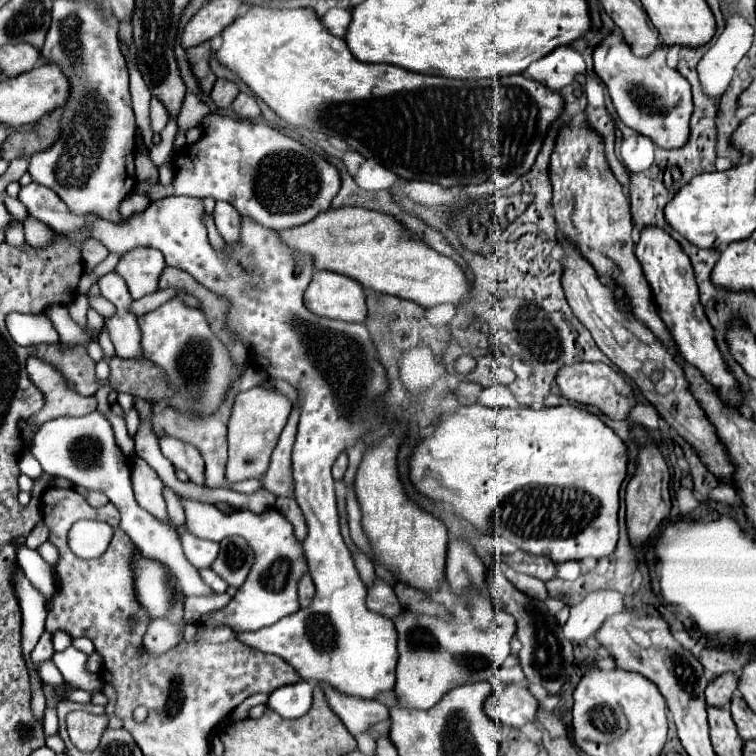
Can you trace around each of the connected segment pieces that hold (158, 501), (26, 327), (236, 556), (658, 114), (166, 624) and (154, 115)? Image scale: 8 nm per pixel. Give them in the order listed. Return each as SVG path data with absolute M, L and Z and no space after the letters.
M142 459L134 461L134 467L132 467L132 485L134 485L134 495L136 495L138 505L142 509L146 509L148 513L152 513L162 523L170 525L178 535L182 535L184 527L174 525L170 521L168 513L166 513L166 503L162 499L162 487L164 487L164 483L156 475L156 471L146 461L142 461Z
M10 313L6 317L6 327L12 339L22 347L40 343L58 343L58 333L44 313L40 315Z
M232 537L220 541L220 553L214 561L214 571L226 579L228 585L240 587L246 581L246 575L254 563L252 547L246 543L246 539Z
M622 35L606 37L594 49L594 71L608 87L612 103L620 121L652 139L662 149L680 149L690 137L690 117L692 117L692 95L690 83L674 69L666 65L666 51L670 47L658 47L650 57L634 57Z
M158 617L150 623L146 635L144 635L144 647L150 653L164 653L170 647L174 647L180 641L180 625L168 621L166 617Z
M152 97L152 101L150 101L150 119L152 119L152 131L160 133L164 129L166 121L168 121L168 111L166 111L166 107L160 99Z

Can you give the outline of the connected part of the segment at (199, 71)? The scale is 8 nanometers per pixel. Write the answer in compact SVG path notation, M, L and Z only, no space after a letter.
M210 41L202 43L202 45L196 45L196 47L190 47L188 51L188 61L190 61L190 67L196 75L196 79L200 81L200 87L204 93L210 93L212 91L212 85L216 81L216 75L212 73L210 69L210 55L212 55L212 47L210 47Z

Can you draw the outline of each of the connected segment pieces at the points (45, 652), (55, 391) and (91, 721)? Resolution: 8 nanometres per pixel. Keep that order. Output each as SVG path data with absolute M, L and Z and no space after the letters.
M44 631L44 635L40 637L38 645L34 647L34 651L30 653L30 667L34 673L40 671L40 663L44 663L46 659L52 659L54 649L52 649L52 637L48 631Z
M30 357L26 363L26 369L28 369L30 381L42 391L46 399L46 405L42 407L42 411L38 411L38 415L30 419L36 427L40 427L50 419L58 419L64 415L74 415L74 417L88 415L96 409L96 397L78 395L78 391L74 391L66 383L64 375L50 363L38 357Z
M72 711L68 715L68 733L72 743L80 751L94 751L102 737L104 727L108 726L109 715L94 715L85 711Z

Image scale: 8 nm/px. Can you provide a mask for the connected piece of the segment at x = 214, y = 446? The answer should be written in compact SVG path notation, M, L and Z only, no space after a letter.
M138 399L136 403L138 411L152 421L152 427L154 427L154 433L160 435L160 431L166 431L168 435L174 435L174 437L180 437L180 439L186 439L188 443L196 443L196 447L200 449L204 461L206 461L206 487L224 487L224 489L232 489L232 491L240 491L240 493L252 493L260 487L260 481L258 479L246 479L246 481L240 481L240 483L230 483L226 479L226 425L222 421L218 421L216 417L206 417L206 419L198 419L198 417L188 417L188 415L182 415L174 409L166 409L166 413L162 415L154 415L150 411L150 403L144 401L144 399Z

